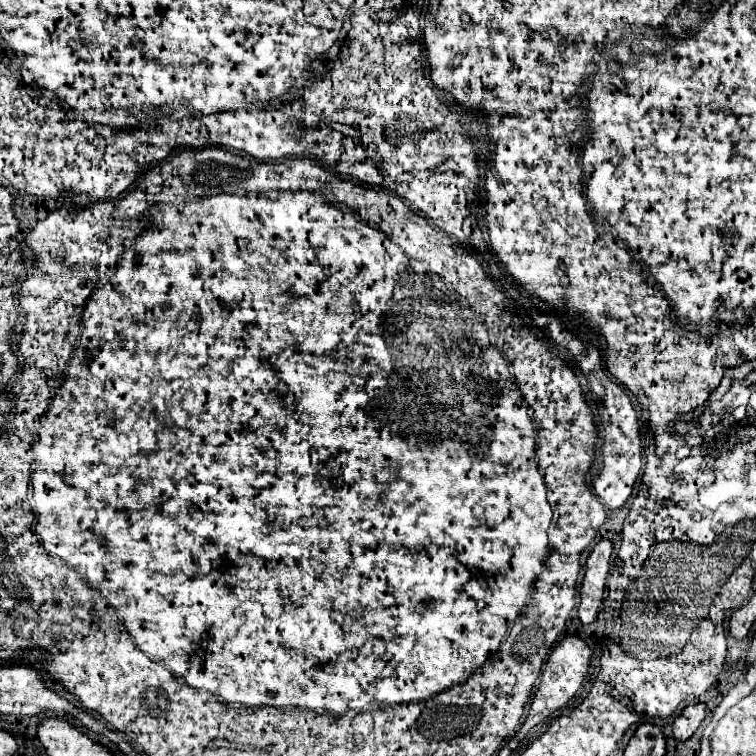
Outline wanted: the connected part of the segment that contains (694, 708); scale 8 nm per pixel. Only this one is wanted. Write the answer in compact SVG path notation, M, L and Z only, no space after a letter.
M696 703L696 705L688 705L680 717L672 723L672 737L676 741L686 741L694 735L694 731L698 729L698 725L704 719L704 705Z

